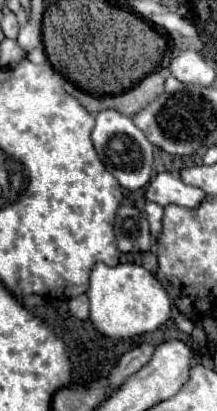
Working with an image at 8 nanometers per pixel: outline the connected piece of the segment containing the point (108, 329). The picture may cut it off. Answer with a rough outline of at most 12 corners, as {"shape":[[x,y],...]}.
{"shape":[[138,264],[90,274],[90,320],[130,338],[170,318],[170,300]]}

